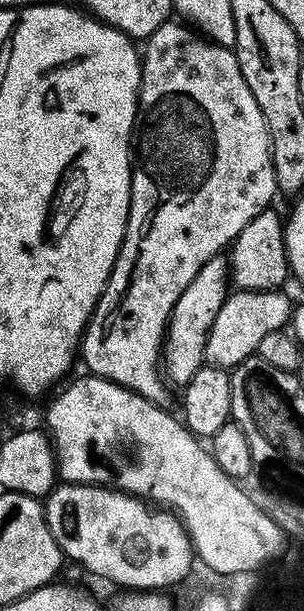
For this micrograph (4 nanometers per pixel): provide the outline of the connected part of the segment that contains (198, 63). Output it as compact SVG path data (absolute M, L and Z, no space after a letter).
M169 20L158 28L146 40L142 50L142 65L140 67L140 88L138 91L138 109L134 127L134 161L132 163L132 195L128 209L128 223L116 263L112 269L110 280L90 316L88 325L84 328L84 337L80 340L78 354L84 357L84 366L89 375L105 378L119 386L125 386L136 394L141 394L156 406L167 407L169 383L162 373L162 351L164 349L164 334L168 330L168 321L174 312L174 304L178 304L178 296L186 292L190 280L198 276L202 264L206 260L217 257L220 250L233 243L239 233L246 228L246 224L254 220L263 210L273 205L272 197L277 197L276 173L272 159L272 141L270 132L266 128L266 116L262 116L262 108L258 108L258 100L254 100L254 92L250 92L250 84L242 76L242 68L238 64L235 53L229 47L201 36L195 29L181 24L176 20Z

